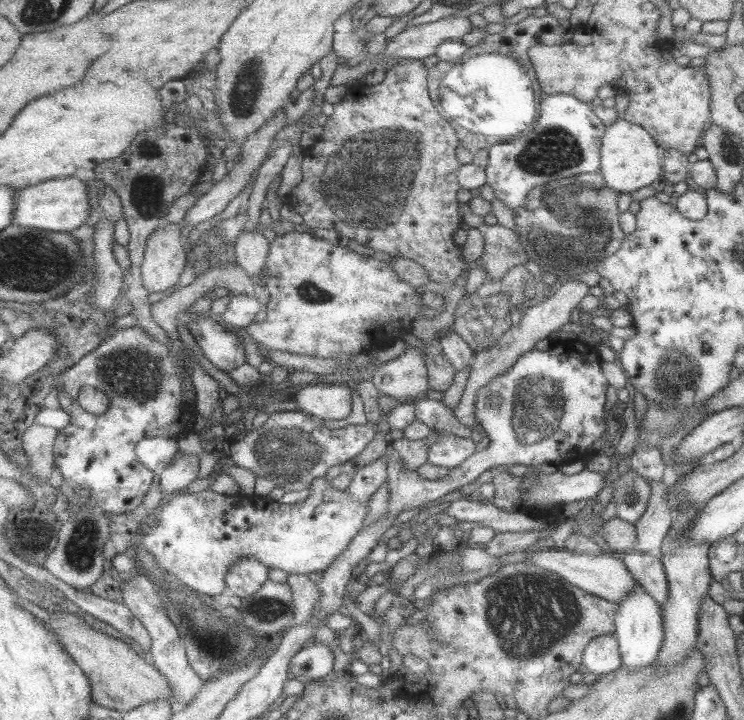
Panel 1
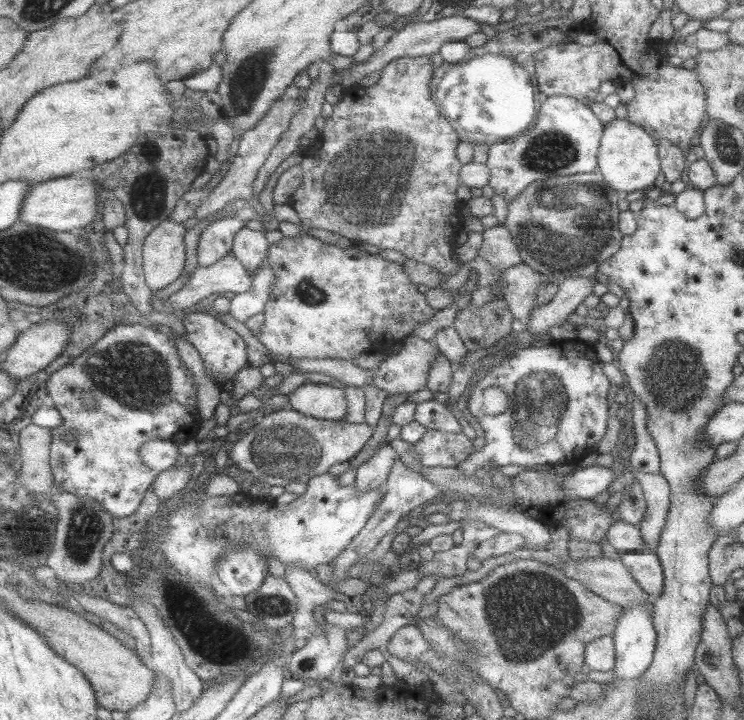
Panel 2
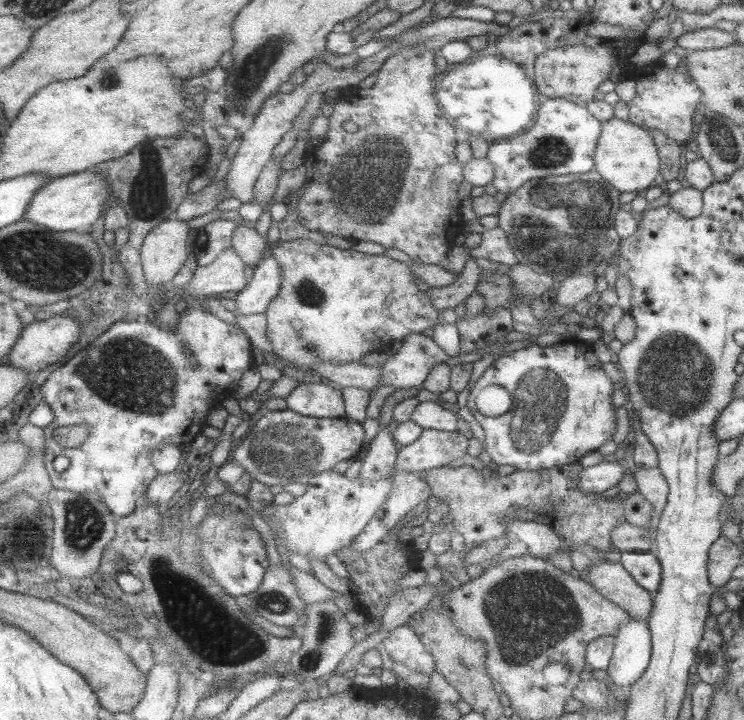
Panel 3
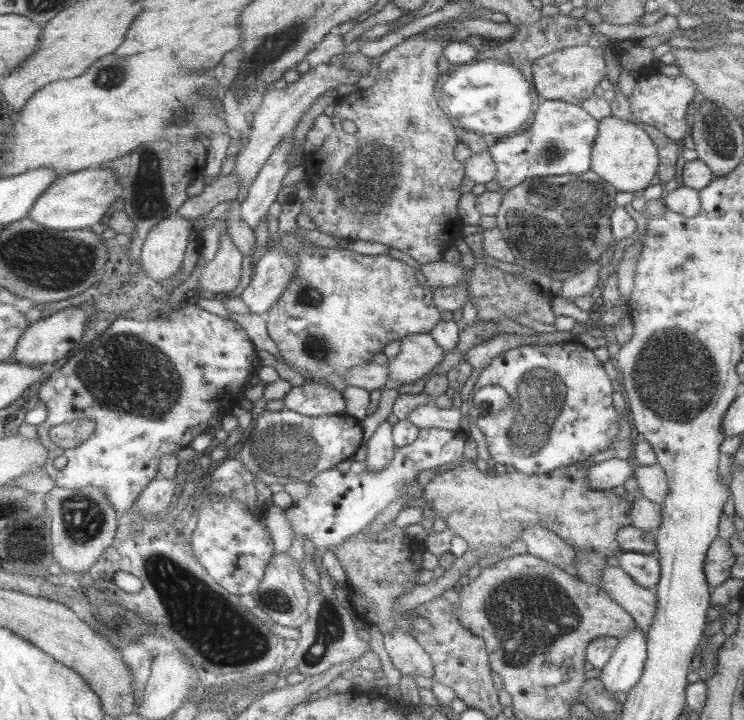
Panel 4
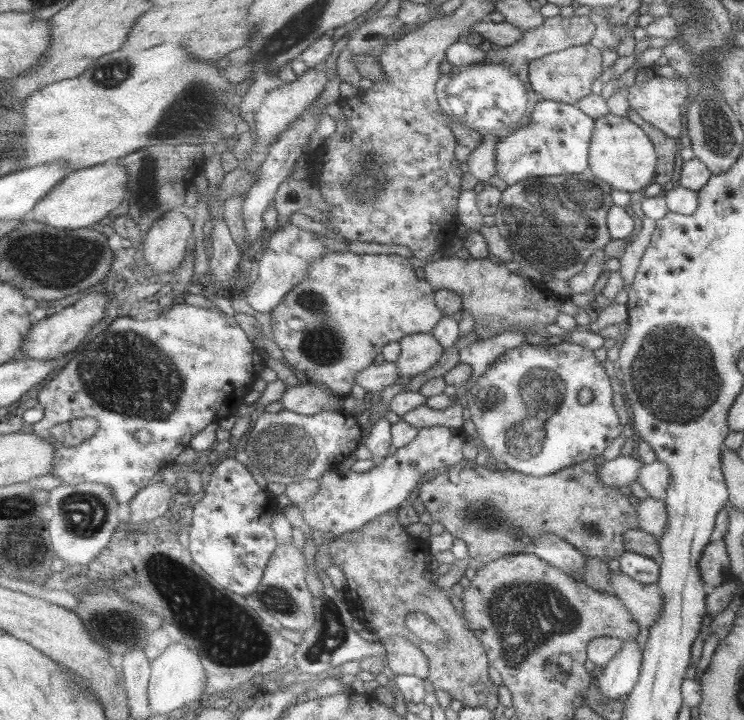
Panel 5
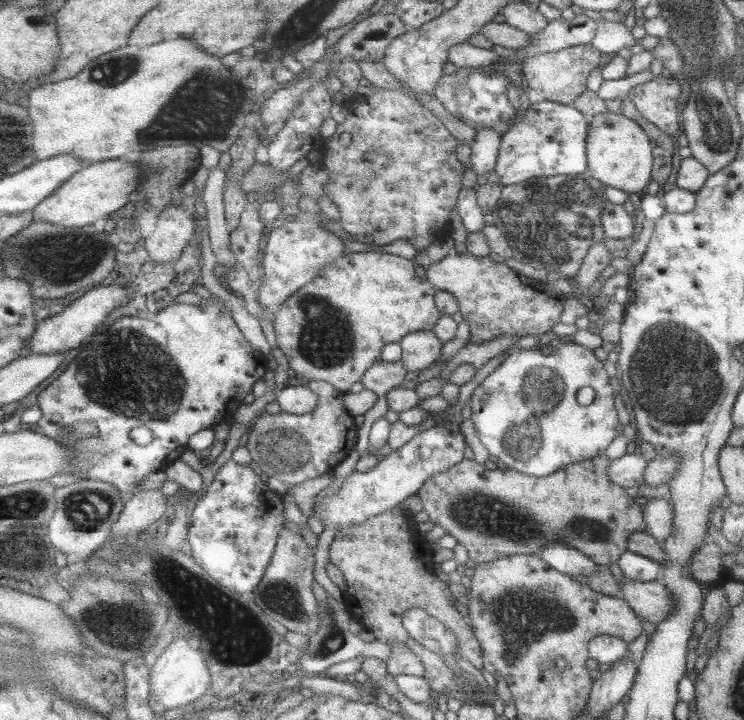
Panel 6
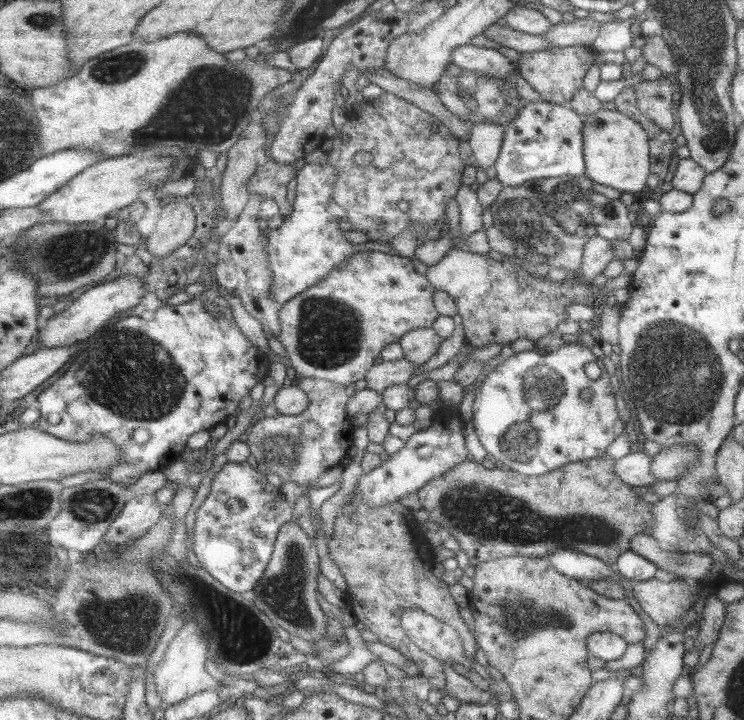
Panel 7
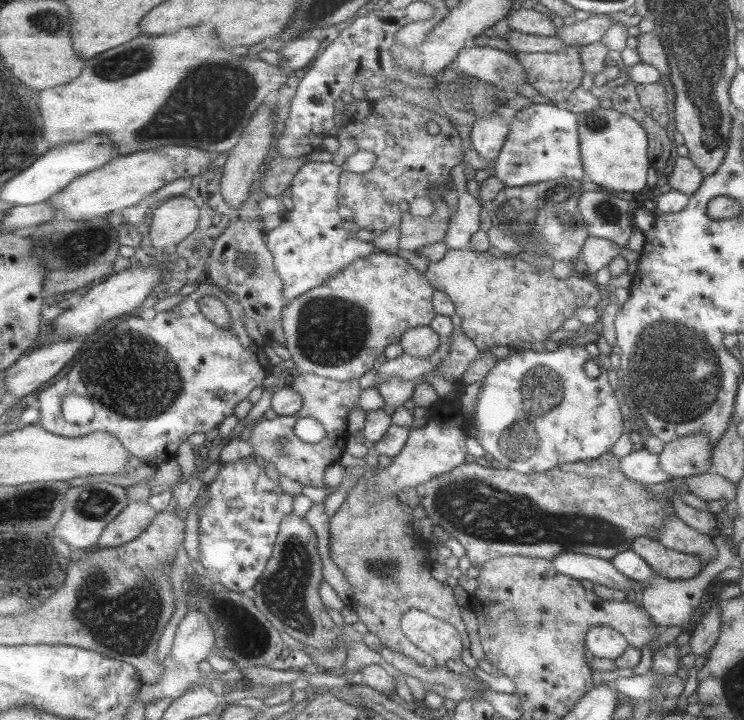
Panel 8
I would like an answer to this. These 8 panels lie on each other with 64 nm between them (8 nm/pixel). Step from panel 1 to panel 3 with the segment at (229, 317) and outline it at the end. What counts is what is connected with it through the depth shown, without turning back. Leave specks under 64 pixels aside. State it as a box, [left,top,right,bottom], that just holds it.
[236,254,284,316]

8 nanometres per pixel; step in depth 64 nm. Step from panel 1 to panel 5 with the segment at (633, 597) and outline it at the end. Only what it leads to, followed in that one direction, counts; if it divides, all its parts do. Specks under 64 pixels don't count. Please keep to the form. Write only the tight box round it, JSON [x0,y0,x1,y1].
[596,638,643,700]

